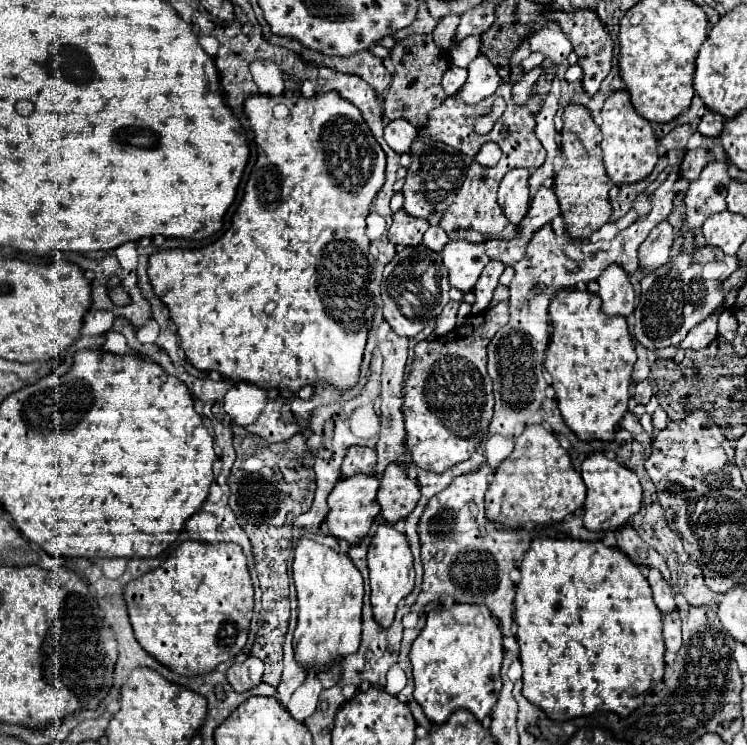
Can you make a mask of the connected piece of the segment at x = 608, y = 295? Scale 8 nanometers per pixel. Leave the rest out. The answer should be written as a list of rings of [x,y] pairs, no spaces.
[[[613,265],[607,267],[601,277],[599,277],[599,297],[603,301],[601,309],[609,315],[623,315],[629,317],[635,309],[635,295],[633,295],[633,287],[629,283],[629,277],[625,275],[625,271],[621,271],[621,267]]]

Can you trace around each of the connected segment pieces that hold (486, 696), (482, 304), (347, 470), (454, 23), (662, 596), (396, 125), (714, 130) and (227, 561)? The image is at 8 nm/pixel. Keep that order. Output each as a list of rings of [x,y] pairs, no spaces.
[[[451,605],[449,609],[435,609],[427,615],[425,629],[415,639],[411,647],[411,665],[413,665],[413,679],[415,679],[415,701],[423,707],[429,721],[443,725],[451,713],[459,709],[471,711],[479,721],[483,721],[493,705],[497,703],[499,691],[501,691],[501,663],[503,663],[503,645],[501,645],[501,627],[499,621],[489,613],[487,607],[475,607],[475,605]]]
[[[489,261],[487,267],[483,269],[477,285],[473,289],[473,293],[477,295],[477,303],[471,309],[473,315],[479,315],[487,309],[489,301],[493,299],[493,291],[495,291],[495,287],[499,283],[499,277],[501,277],[503,269],[505,269],[505,265],[499,263],[499,261]]]
[[[351,447],[349,455],[343,461],[341,473],[343,477],[353,477],[357,473],[365,473],[365,475],[375,475],[375,463],[377,463],[377,455],[373,449],[367,447]]]
[[[449,15],[449,17],[443,17],[441,23],[435,27],[433,31],[433,37],[437,39],[437,45],[441,49],[449,49],[453,45],[453,39],[455,39],[455,31],[459,27],[459,17],[457,15]]]
[[[649,569],[647,581],[649,581],[651,589],[653,589],[653,599],[655,599],[657,607],[661,609],[661,613],[671,613],[671,611],[675,611],[677,605],[675,605],[675,597],[673,597],[671,585],[661,577],[661,573]]]
[[[403,119],[387,123],[383,131],[383,139],[393,151],[397,151],[397,155],[409,153],[415,137],[417,137],[417,129],[411,123],[403,123]]]
[[[707,111],[703,117],[701,117],[701,123],[697,127],[697,131],[703,135],[703,137],[719,137],[721,131],[723,131],[723,123],[725,119],[721,115],[717,115],[715,111]]]
[[[183,541],[161,567],[133,579],[125,587],[125,601],[141,647],[177,675],[191,677],[211,673],[219,663],[233,661],[243,651],[253,615],[253,583],[247,559],[235,543]]]

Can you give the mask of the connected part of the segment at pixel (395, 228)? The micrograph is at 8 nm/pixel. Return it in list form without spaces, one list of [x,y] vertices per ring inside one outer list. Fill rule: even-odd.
[[[397,211],[393,215],[393,225],[389,227],[389,241],[393,245],[403,245],[403,247],[417,247],[423,241],[425,231],[429,229],[429,223],[425,223],[423,219],[405,215],[403,211]]]

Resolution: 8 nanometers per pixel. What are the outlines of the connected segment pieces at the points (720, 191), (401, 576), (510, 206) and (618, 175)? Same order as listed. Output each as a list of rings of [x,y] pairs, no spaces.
[[[711,161],[703,167],[701,175],[697,181],[691,183],[687,195],[685,195],[685,205],[687,205],[687,217],[681,227],[683,233],[683,243],[681,251],[693,251],[693,227],[701,227],[703,221],[717,213],[725,211],[725,195],[729,187],[729,173],[727,173],[727,161]]]
[[[379,525],[377,533],[371,539],[369,547],[369,585],[371,585],[371,607],[375,621],[387,629],[395,619],[395,611],[399,603],[413,591],[415,571],[413,571],[413,555],[407,543],[407,537],[393,529],[393,525]]]
[[[513,169],[499,185],[499,207],[511,223],[519,223],[529,209],[529,171]]]
[[[615,91],[609,95],[605,101],[605,107],[601,111],[603,123],[601,123],[601,133],[603,133],[603,163],[607,169],[607,177],[613,185],[627,185],[627,183],[639,183],[643,181],[655,167],[659,155],[657,155],[657,139],[653,135],[651,123],[641,117],[627,91]]]

